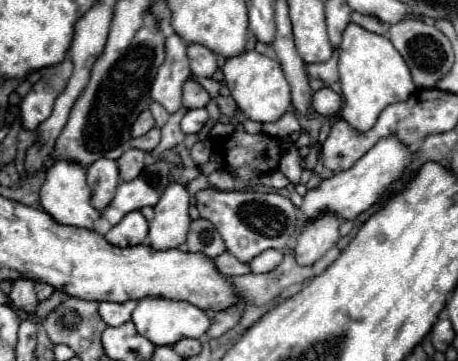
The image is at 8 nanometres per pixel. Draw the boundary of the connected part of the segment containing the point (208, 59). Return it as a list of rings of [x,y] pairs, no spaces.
[[[191,43],[187,47],[187,55],[189,55],[189,63],[191,63],[191,73],[195,77],[213,77],[217,71],[217,57],[211,49]]]

